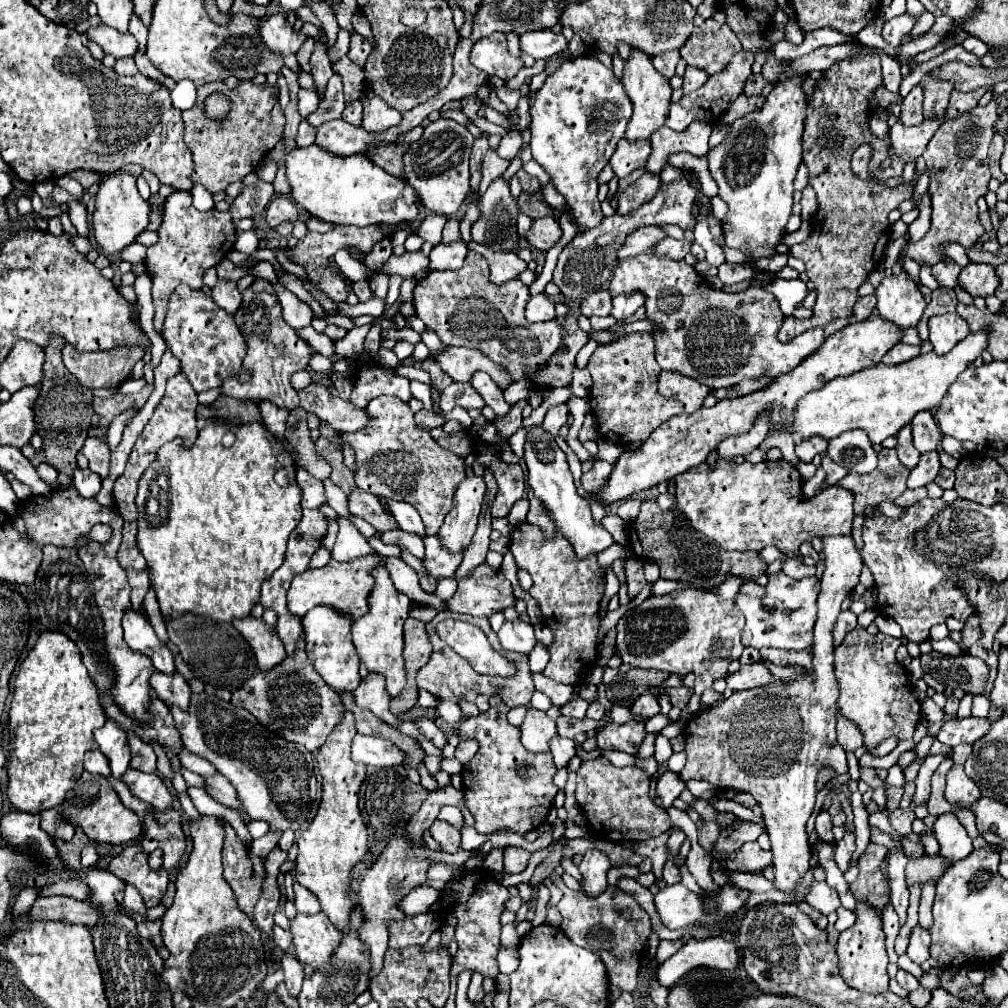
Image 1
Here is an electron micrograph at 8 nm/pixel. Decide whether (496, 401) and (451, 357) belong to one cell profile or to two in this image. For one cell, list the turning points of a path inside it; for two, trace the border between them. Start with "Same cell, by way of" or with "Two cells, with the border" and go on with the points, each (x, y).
Two cells, with the border (470, 382), (472, 376), (477, 371), (487, 372), (500, 385), (500, 388), (504, 389)

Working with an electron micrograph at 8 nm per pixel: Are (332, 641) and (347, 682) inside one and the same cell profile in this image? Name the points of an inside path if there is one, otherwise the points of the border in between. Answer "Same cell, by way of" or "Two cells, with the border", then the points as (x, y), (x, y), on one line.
Same cell, by way of (333, 662)

